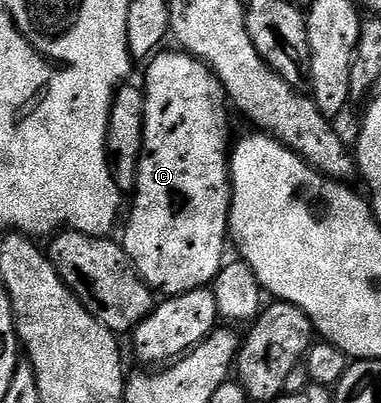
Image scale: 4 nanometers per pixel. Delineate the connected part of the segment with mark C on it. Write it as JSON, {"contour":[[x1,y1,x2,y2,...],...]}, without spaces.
{"contour":[[167,50,159,51,157,55,145,65,145,67,147,66,146,84,144,83,146,101,144,102,144,138,142,139,142,157,138,163,138,177,136,178,136,186,132,193,134,205,130,208,130,221,126,224,126,237,121,237,120,240,122,247,125,248,126,253,130,256,130,261,134,263,134,268,138,271,139,276,150,285,155,293,161,294,163,297,179,296,180,294,191,292,197,288,213,285,214,280,218,276,218,271,222,268,224,263,222,251,225,250,226,244,228,248,228,229,230,227,231,191,228,153,232,148,232,139,230,140,230,116,226,113,226,108,228,109,228,97,226,89,223,88,218,77,211,72,208,64,204,64,201,60,197,60,197,58,191,56,187,51,166,51]]}

